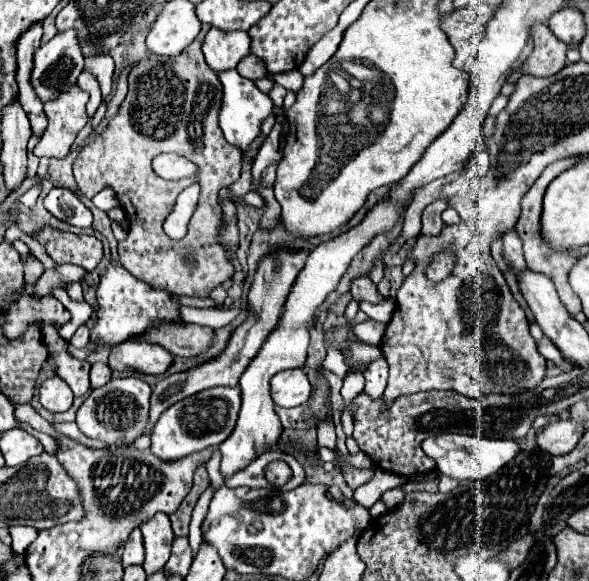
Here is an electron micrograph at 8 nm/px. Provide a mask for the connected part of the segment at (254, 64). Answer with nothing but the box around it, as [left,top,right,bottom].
[237,54,269,80]

